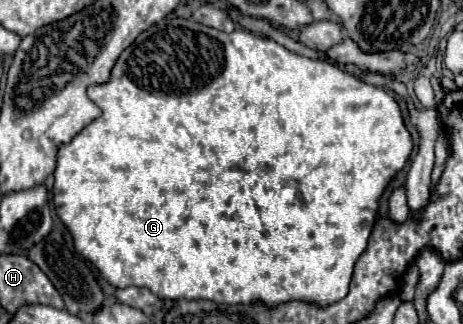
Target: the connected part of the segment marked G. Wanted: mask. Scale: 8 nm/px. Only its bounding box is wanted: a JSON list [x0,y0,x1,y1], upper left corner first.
[53,18,413,308]

